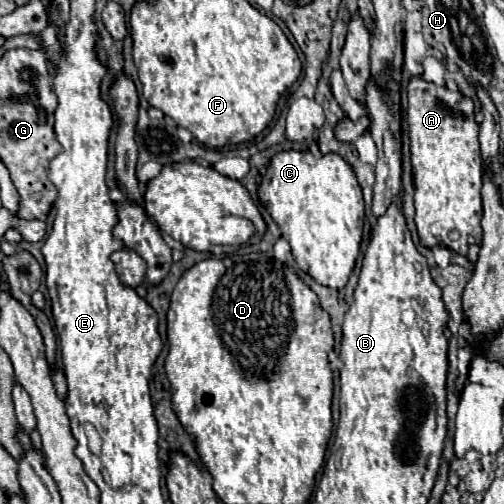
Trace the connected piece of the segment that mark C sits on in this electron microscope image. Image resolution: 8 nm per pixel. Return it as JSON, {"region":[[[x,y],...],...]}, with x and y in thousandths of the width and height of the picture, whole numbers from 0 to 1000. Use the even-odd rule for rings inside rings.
{"region":[[[565,298],[538,313],[514,365],[514,397],[577,484],[589,528],[633,563],[681,571],[704,528],[720,468],[724,405],[700,333],[673,306],[625,313],[613,298]]]}

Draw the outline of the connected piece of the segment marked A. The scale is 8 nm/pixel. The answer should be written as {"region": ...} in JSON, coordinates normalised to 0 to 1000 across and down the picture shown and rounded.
{"region":[[[819,151],[808,171],[812,210],[808,210],[808,246],[815,274],[815,325],[819,325],[819,361],[823,361],[823,444],[831,476],[839,488],[887,488],[899,500],[927,504],[935,484],[954,476],[954,365],[958,365],[958,321],[950,302],[950,246],[942,242],[938,198],[919,190],[911,179],[895,183],[891,175],[863,171],[859,163]]]}

